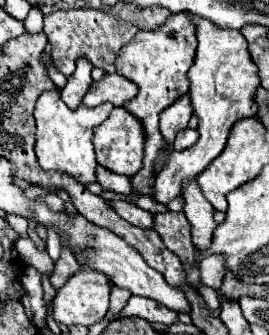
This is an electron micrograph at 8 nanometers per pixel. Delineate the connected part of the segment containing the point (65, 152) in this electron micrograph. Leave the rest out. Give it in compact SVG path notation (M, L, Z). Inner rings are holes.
M58 90L44 92L34 110L36 118L36 156L44 170L58 170L68 176L72 176L80 184L96 182L96 154L94 154L94 128L100 126L112 112L112 104L100 104L96 108L78 106L76 110L70 110L62 100Z

